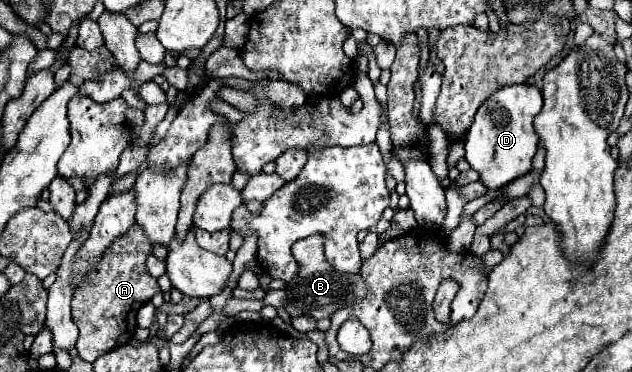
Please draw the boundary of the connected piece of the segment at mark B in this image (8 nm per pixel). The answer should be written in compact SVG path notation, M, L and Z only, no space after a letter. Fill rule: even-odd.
M311 235L307 239L301 239L293 245L293 257L299 265L303 265L301 275L297 275L291 283L287 283L285 289L279 291L267 291L261 299L263 305L271 305L275 309L287 307L287 313L291 317L309 315L313 319L325 319L331 317L335 311L343 307L351 307L355 301L361 301L367 295L367 285L361 275L345 275L335 271L323 253L323 237Z

